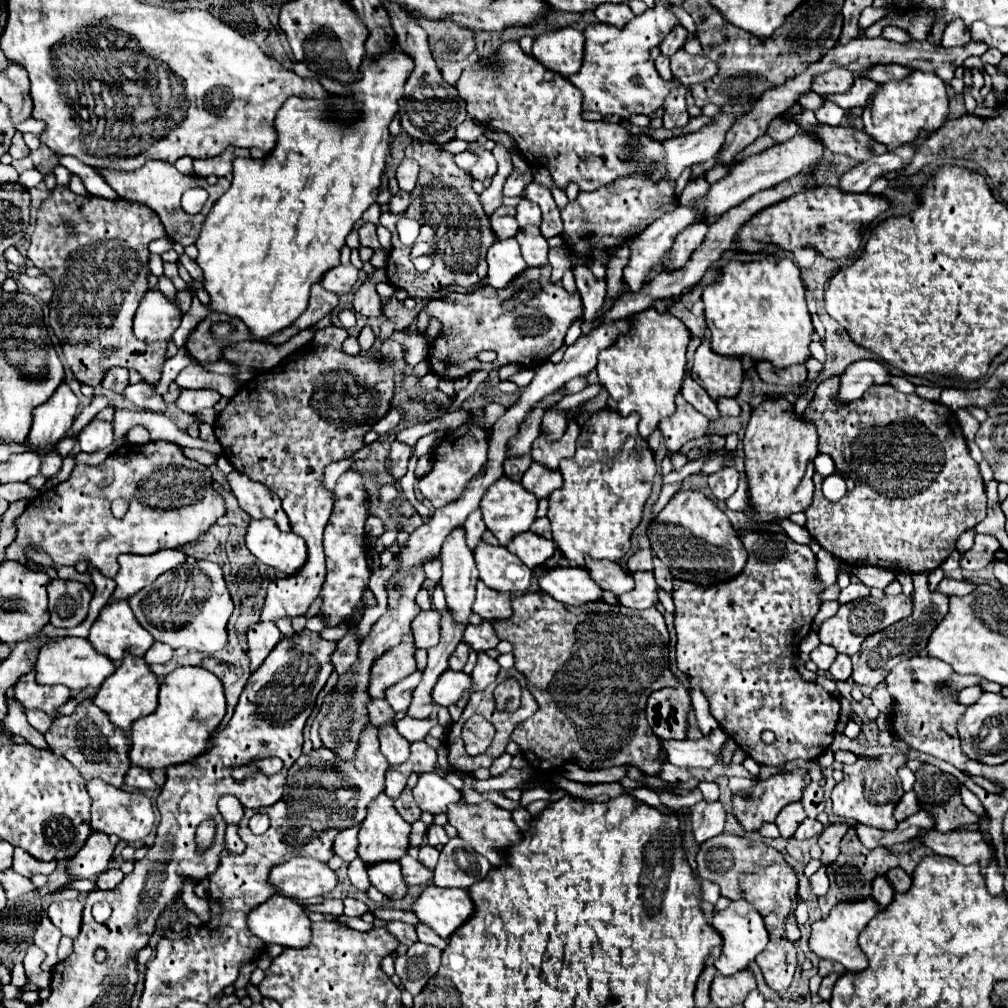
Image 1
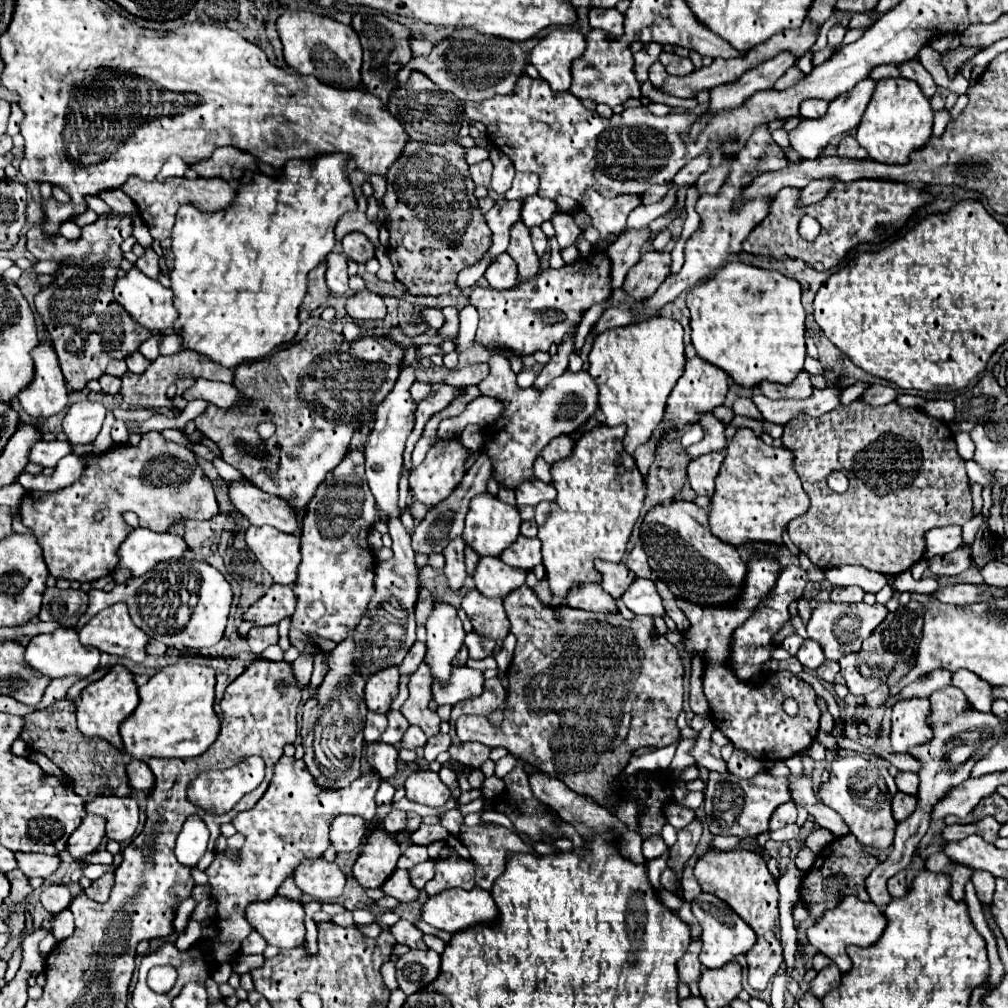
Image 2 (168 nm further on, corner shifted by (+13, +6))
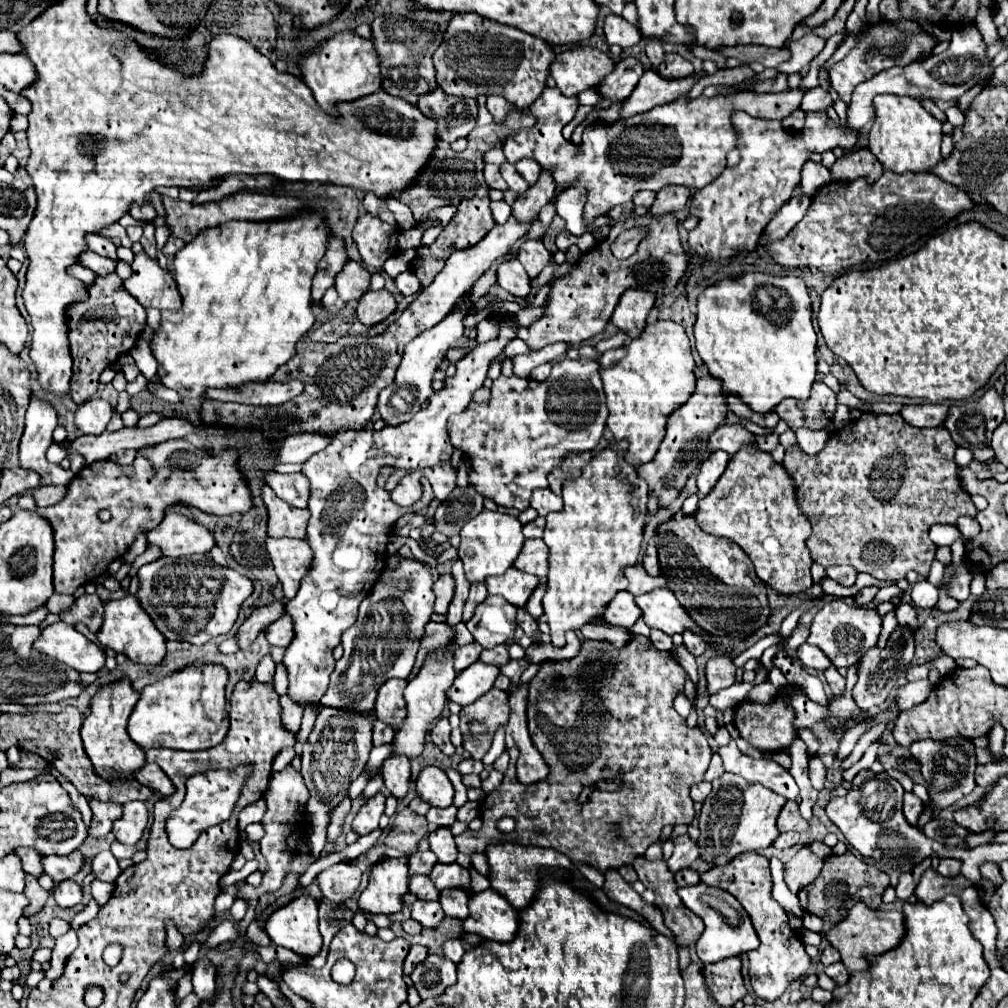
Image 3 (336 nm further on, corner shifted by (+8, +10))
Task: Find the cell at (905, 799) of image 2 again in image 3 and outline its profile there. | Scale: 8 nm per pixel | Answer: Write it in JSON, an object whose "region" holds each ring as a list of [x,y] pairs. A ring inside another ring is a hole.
{"region":[[[906,793],[904,795],[904,815],[908,819],[910,825],[918,827],[918,821],[920,821],[920,815],[924,811],[924,803],[920,797],[916,797],[914,793]]]}

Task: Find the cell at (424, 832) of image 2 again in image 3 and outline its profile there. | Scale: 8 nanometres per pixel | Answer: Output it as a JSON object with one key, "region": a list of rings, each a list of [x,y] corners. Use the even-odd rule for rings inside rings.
{"region":[[[444,827],[436,829],[434,833],[428,835],[428,843],[430,843],[430,849],[436,853],[440,863],[454,863],[456,861],[458,849],[456,849],[454,835],[450,829],[444,829]]]}

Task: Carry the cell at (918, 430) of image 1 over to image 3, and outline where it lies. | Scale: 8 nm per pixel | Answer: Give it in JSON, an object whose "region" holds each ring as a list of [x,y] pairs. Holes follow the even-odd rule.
{"region":[[[864,413],[858,421],[848,423],[848,427],[836,431],[834,435],[830,435],[826,447],[818,453],[818,455],[806,455],[802,449],[786,449],[786,459],[784,459],[784,469],[786,473],[794,479],[796,485],[796,501],[798,507],[802,511],[802,515],[810,521],[812,525],[812,535],[808,537],[808,549],[812,553],[812,559],[824,567],[832,567],[832,565],[850,565],[854,567],[858,573],[868,573],[874,579],[880,581],[898,581],[898,579],[906,579],[908,571],[916,571],[920,577],[928,577],[930,573],[930,563],[936,555],[936,545],[928,539],[928,527],[936,525],[936,523],[956,523],[958,517],[968,515],[968,517],[976,517],[978,509],[974,507],[972,499],[968,493],[964,493],[960,479],[958,479],[958,465],[954,463],[954,451],[956,451],[956,443],[952,443],[952,437],[948,435],[946,427],[934,427],[934,429],[918,429],[912,427],[908,423],[904,423],[904,419],[896,413],[896,415],[868,415]]]}

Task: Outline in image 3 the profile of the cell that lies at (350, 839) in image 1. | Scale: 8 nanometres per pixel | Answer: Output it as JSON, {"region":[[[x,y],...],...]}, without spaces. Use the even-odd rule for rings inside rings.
{"region":[[[376,793],[372,799],[368,799],[362,805],[362,809],[358,811],[358,815],[354,817],[352,829],[360,835],[368,835],[370,831],[374,831],[384,813],[384,803],[386,803],[386,795],[382,795],[382,793]]]}

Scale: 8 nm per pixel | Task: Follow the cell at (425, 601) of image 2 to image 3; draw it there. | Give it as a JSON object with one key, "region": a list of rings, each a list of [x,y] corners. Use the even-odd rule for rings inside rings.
{"region":[[[448,573],[448,575],[440,575],[434,585],[432,585],[432,591],[434,591],[434,611],[436,613],[446,613],[448,611],[448,605],[452,601],[452,595],[454,595],[454,577]]]}

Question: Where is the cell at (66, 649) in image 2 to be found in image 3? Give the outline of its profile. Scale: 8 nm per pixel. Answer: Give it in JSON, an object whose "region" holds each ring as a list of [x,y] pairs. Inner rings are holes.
{"region":[[[56,621],[42,629],[40,637],[34,641],[34,647],[80,673],[100,671],[106,659],[104,651],[96,643],[88,641],[64,621]]]}

